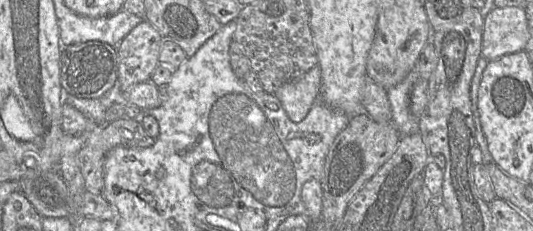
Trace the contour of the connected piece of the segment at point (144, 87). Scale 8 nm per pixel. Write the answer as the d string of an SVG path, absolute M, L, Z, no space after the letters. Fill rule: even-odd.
M152 80L141 82L122 90L116 83L106 94L98 98L104 105L114 106L115 102L128 101L142 108L150 110L162 103L162 90Z

